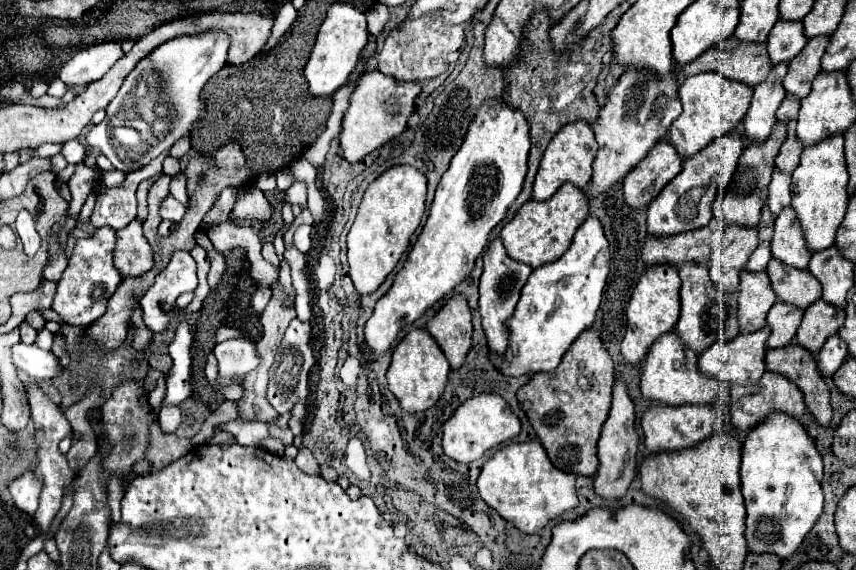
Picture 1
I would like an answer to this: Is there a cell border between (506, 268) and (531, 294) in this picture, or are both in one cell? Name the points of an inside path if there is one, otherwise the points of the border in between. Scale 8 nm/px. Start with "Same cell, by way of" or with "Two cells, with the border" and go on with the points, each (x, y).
Two cells, with the border (503, 355), (508, 349), (506, 321), (513, 316), (521, 290), (534, 269)

